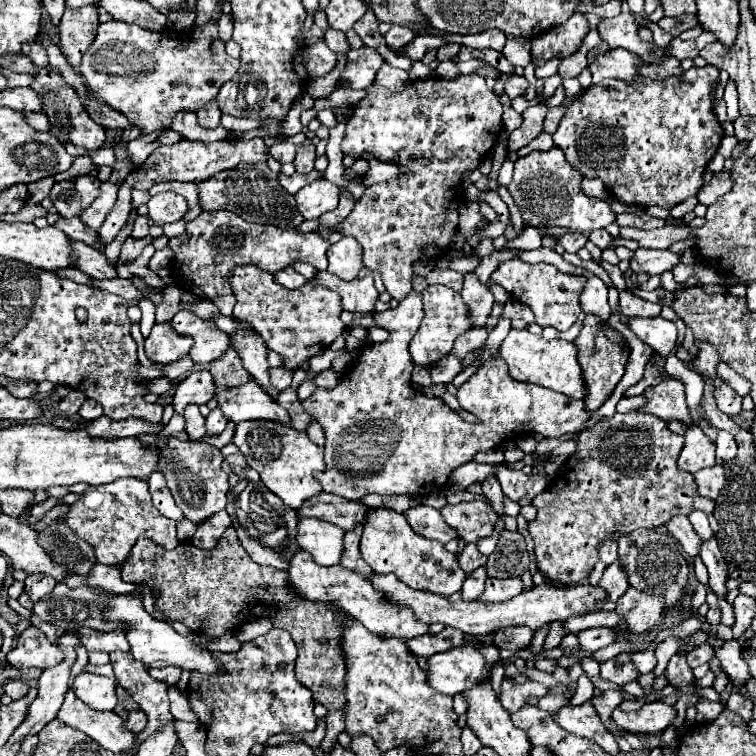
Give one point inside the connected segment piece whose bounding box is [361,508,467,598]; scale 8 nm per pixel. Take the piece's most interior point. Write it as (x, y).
(388, 544)

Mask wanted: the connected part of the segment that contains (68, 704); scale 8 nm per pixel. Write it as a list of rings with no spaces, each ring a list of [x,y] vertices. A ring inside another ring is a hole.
[[[73,690],[65,694],[65,702],[57,712],[57,718],[67,726],[81,730],[99,746],[111,752],[131,752],[135,754],[137,742],[133,732],[125,732],[123,718],[117,712],[97,712],[87,708]]]

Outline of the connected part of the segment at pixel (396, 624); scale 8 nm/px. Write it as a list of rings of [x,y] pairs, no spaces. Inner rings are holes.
[[[299,550],[291,556],[289,568],[287,568],[287,580],[291,584],[291,592],[295,592],[297,596],[307,598],[307,600],[335,602],[347,614],[357,618],[373,634],[379,634],[385,638],[395,636],[395,638],[409,640],[409,638],[423,636],[429,632],[429,626],[419,622],[409,608],[397,608],[397,606],[383,602],[381,592],[377,592],[367,578],[359,576],[357,572],[347,572],[347,568],[343,568],[339,564],[331,566],[331,568],[319,566],[319,564],[315,564],[315,560],[305,550]]]

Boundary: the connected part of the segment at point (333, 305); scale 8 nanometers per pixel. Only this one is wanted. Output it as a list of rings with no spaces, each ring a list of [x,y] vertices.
[[[245,264],[231,270],[231,290],[237,298],[233,316],[255,328],[265,344],[283,358],[283,368],[297,370],[311,356],[329,348],[329,344],[343,332],[341,298],[323,286],[309,282],[299,289],[283,288],[273,280],[273,274]]]

